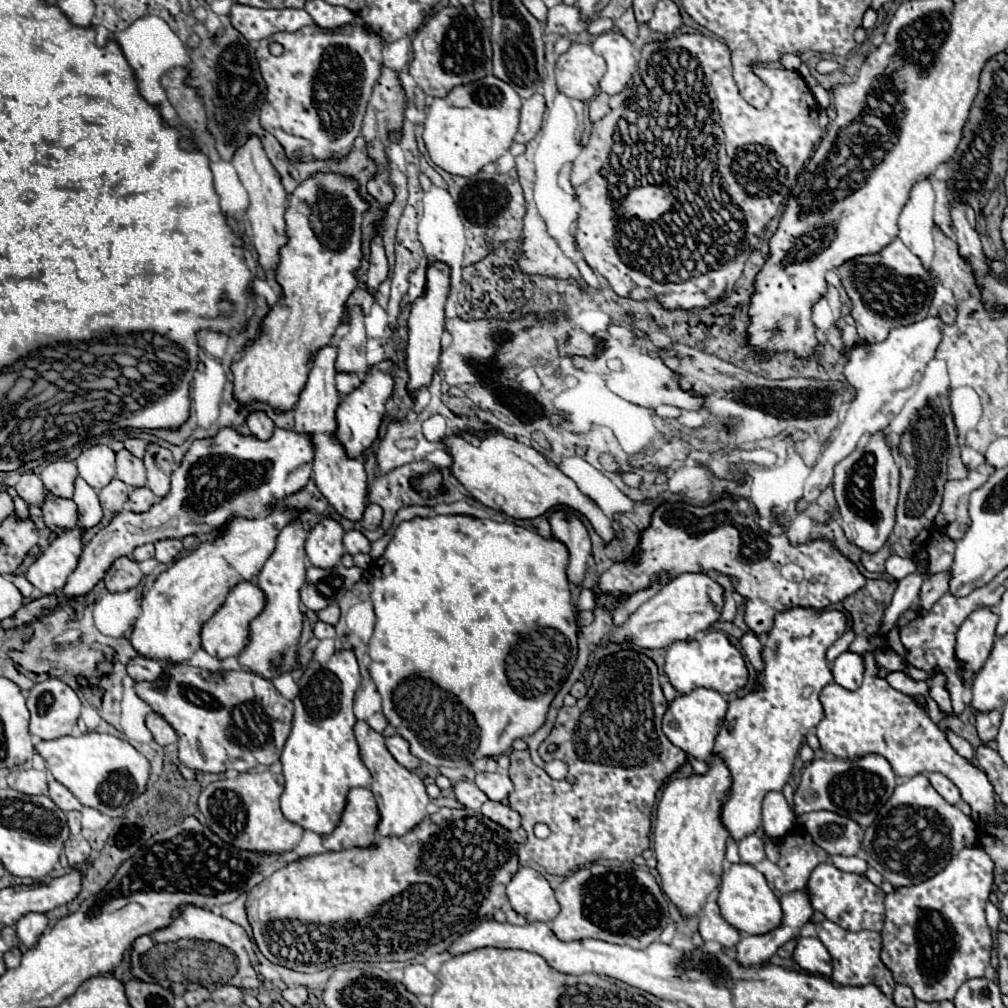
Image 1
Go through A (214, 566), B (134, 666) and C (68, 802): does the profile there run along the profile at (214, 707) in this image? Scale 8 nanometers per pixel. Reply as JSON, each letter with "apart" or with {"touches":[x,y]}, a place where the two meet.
{"A":{"touches":[174,661]},"B":{"touches":[158,678]},"C":"apart"}

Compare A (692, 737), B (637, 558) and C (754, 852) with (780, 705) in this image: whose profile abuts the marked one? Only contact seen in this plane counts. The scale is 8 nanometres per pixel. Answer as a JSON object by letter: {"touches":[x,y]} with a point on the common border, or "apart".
{"A":{"touches":[719,727]},"B":{"touches":[797,606]},"C":{"touches":[747,834]}}

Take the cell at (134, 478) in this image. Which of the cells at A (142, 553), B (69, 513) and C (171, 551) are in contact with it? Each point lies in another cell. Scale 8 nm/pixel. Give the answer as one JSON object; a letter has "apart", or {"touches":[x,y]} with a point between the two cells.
{"A":"apart","B":"apart","C":"apart"}

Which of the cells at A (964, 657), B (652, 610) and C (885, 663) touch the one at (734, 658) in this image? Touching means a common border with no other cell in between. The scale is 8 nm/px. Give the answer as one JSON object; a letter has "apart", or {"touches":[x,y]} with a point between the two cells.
{"A":"apart","B":{"touches":[680,640]},"C":"apart"}

